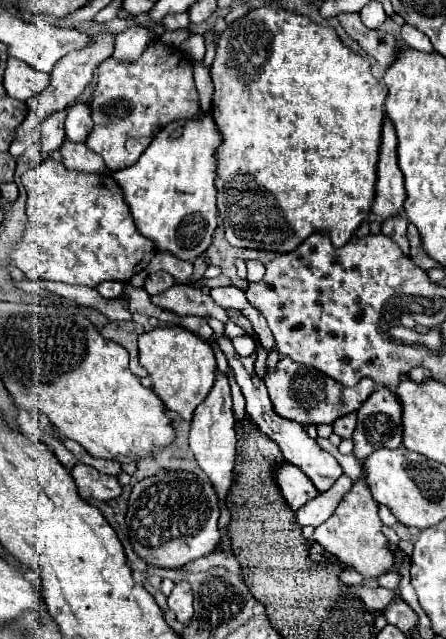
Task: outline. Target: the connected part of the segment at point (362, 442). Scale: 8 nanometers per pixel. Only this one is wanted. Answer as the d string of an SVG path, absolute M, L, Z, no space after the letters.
M378 388L360 406L358 426L352 434L354 456L368 458L380 448L398 448L402 444L400 402L388 388Z

